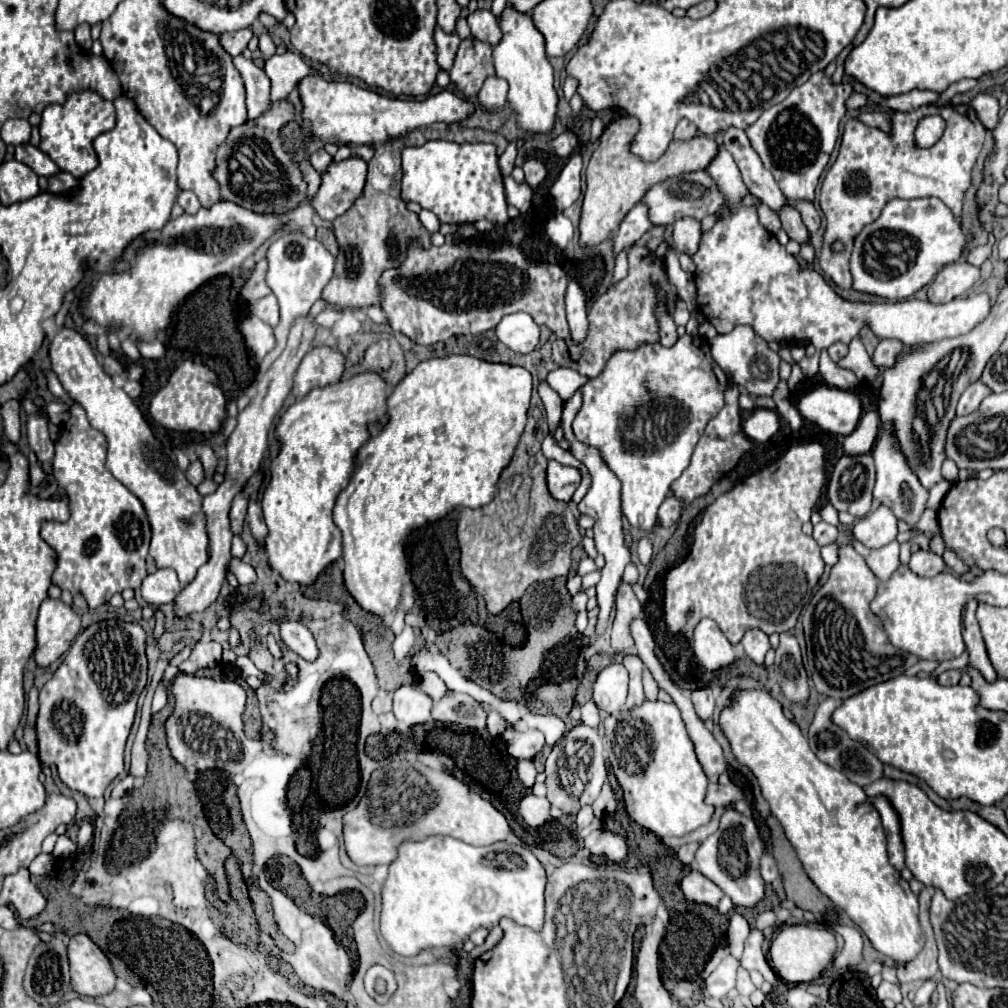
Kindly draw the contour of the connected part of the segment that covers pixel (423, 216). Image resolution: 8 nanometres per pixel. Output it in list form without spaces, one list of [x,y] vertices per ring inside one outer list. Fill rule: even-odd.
[[[422,210],[420,214],[418,214],[418,220],[422,222],[422,226],[430,232],[430,234],[434,234],[434,232],[438,232],[438,228],[440,228],[440,222],[438,222],[438,218],[430,212],[430,210]]]

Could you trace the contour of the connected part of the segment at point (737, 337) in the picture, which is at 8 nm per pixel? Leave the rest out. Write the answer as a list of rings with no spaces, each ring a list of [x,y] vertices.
[[[736,326],[728,334],[718,334],[714,340],[710,340],[710,350],[714,362],[724,370],[728,380],[732,384],[744,386],[750,396],[772,396],[776,390],[780,376],[778,376],[778,366],[780,366],[780,356],[772,352],[766,344],[764,338],[760,338],[752,328],[748,326]]]

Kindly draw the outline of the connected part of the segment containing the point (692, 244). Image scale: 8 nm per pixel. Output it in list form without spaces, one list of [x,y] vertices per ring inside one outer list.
[[[680,218],[674,222],[674,250],[680,254],[688,254],[694,256],[698,252],[698,244],[700,244],[700,222],[694,218]]]

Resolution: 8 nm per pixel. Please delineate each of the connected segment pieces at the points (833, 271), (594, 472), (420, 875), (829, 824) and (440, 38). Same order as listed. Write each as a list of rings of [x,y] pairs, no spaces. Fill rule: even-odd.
[[[968,104],[960,106],[922,106],[912,112],[892,114],[892,138],[878,128],[870,128],[860,120],[848,120],[842,132],[842,144],[838,156],[822,180],[820,206],[826,214],[826,232],[822,240],[820,268],[836,286],[850,288],[852,276],[848,270],[848,258],[858,232],[880,216],[880,210],[892,198],[940,198],[960,222],[964,194],[972,184],[970,170],[974,168],[980,148],[984,144],[986,128],[978,120],[976,112]],[[940,114],[946,118],[946,130],[942,138],[928,150],[916,148],[914,128],[920,118]],[[842,242],[844,250],[834,252],[832,244]]]
[[[576,390],[576,394],[564,402],[564,410],[562,410],[562,428],[564,428],[564,438],[572,444],[572,454],[574,458],[578,458],[590,472],[592,476],[592,484],[590,484],[590,490],[586,492],[586,496],[580,500],[578,504],[578,510],[580,514],[588,514],[596,520],[594,524],[594,540],[596,540],[596,548],[598,552],[606,558],[606,566],[602,570],[602,578],[596,586],[598,590],[598,606],[600,606],[600,614],[598,614],[598,634],[604,632],[606,624],[608,624],[608,616],[610,616],[610,610],[612,610],[612,604],[614,604],[614,592],[618,588],[618,582],[622,578],[622,572],[626,568],[626,564],[630,562],[630,548],[628,544],[624,542],[624,528],[622,528],[622,510],[620,510],[620,480],[614,476],[614,472],[604,464],[602,456],[600,456],[600,450],[594,448],[594,446],[586,446],[582,444],[580,440],[576,440],[574,432],[572,432],[572,420],[576,418],[578,410],[582,406],[582,392]]]
[[[432,836],[422,842],[404,842],[382,888],[380,930],[388,946],[400,956],[418,956],[430,948],[456,948],[474,930],[494,928],[500,918],[512,918],[520,926],[540,930],[544,924],[546,872],[538,858],[524,846],[498,842],[492,846],[470,846],[448,836]]]
[[[740,688],[734,694],[732,706],[722,710],[720,726],[730,740],[734,756],[758,778],[762,796],[770,802],[772,814],[782,824],[786,838],[796,848],[798,858],[816,888],[848,914],[878,952],[892,958],[896,964],[912,962],[924,946],[924,932],[918,920],[918,896],[888,862],[886,834],[880,814],[866,802],[864,790],[858,784],[852,784],[840,770],[818,760],[808,746],[808,738],[784,716],[780,702],[764,690]]]
[[[436,28],[434,40],[436,40],[436,64],[440,66],[440,70],[450,70],[454,64],[456,50],[460,46],[458,34],[446,34],[440,28]]]

